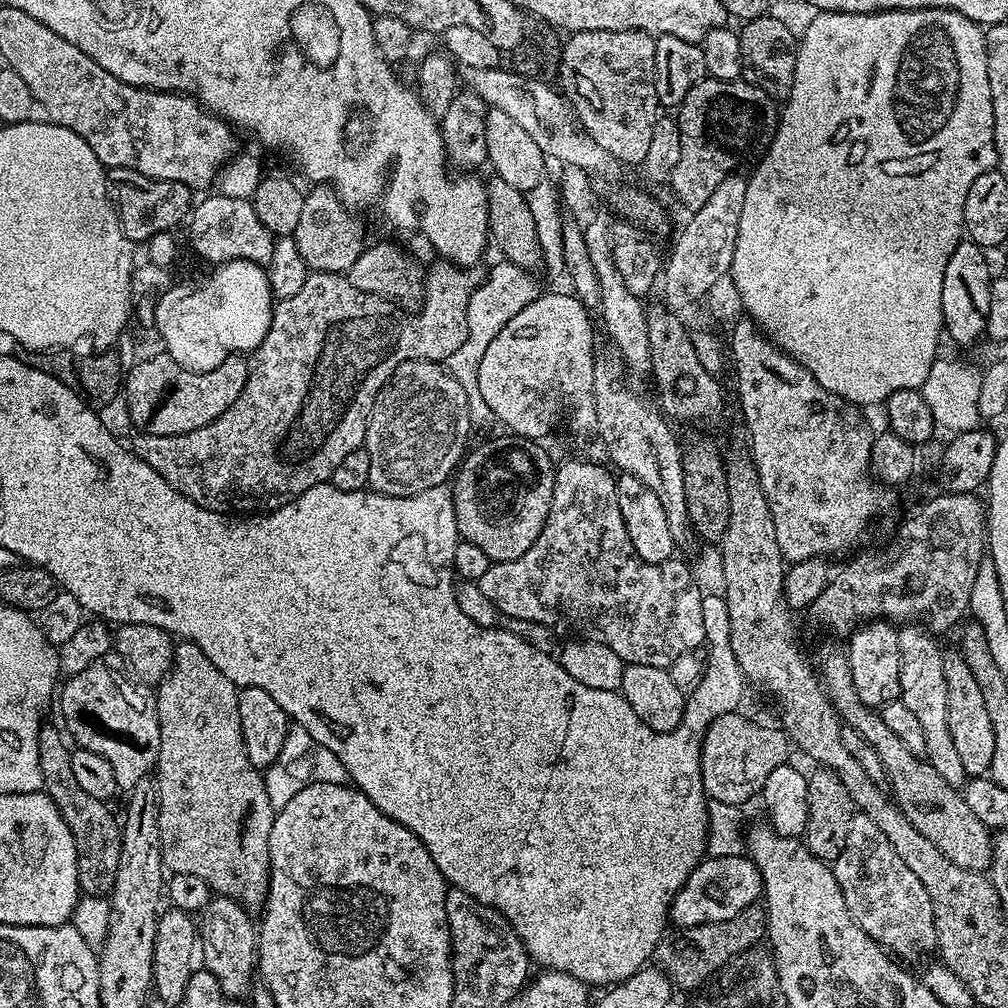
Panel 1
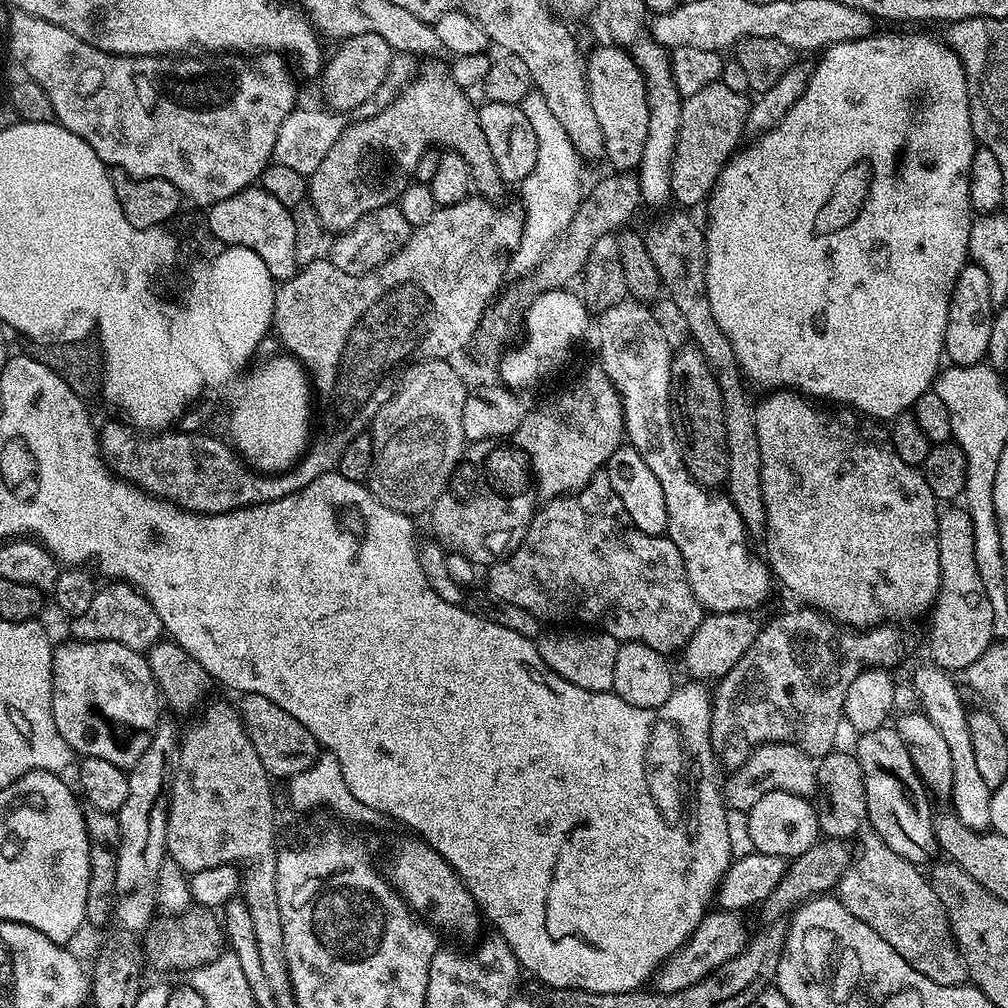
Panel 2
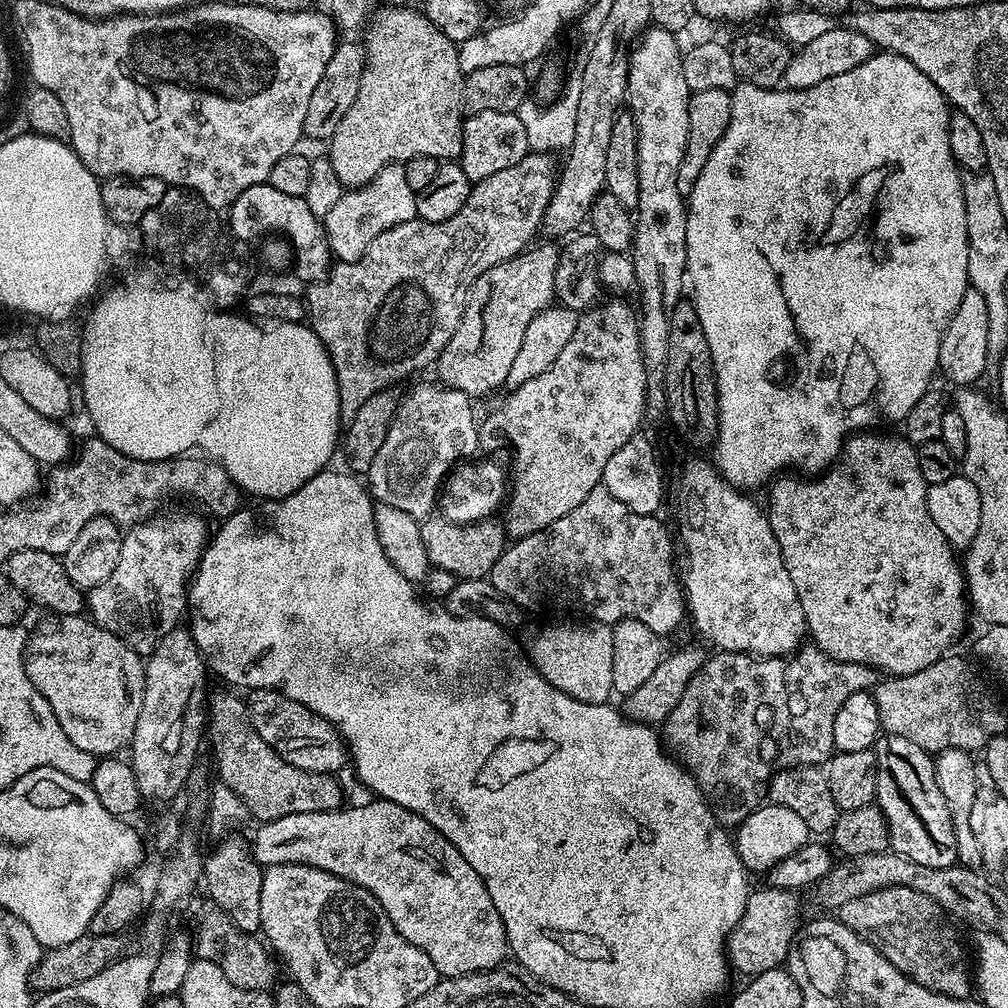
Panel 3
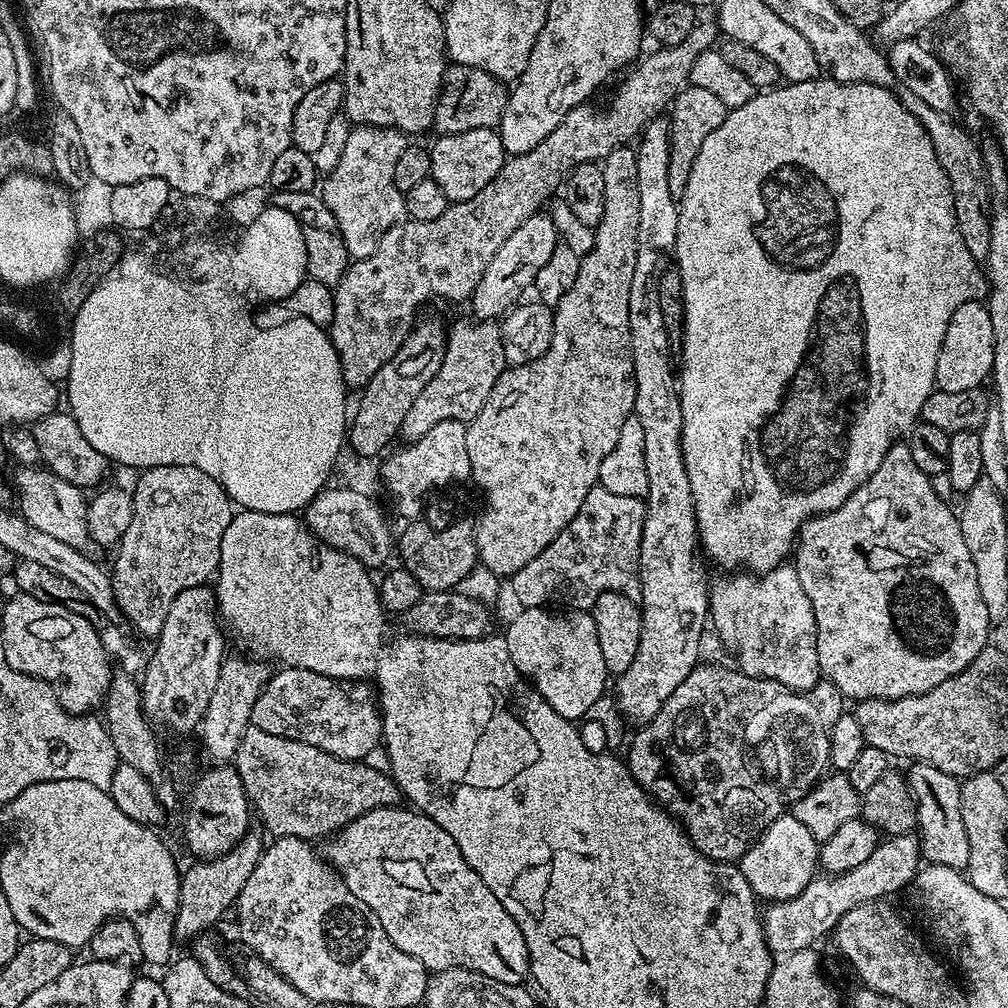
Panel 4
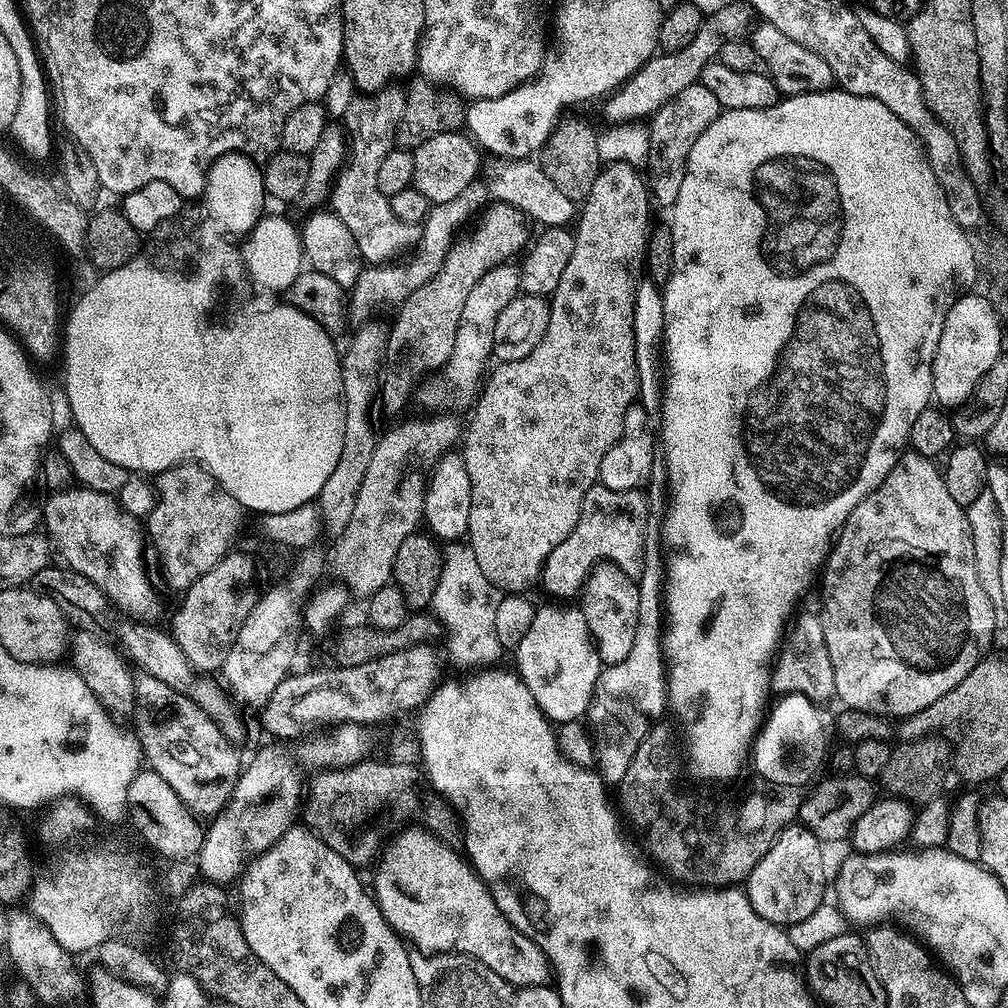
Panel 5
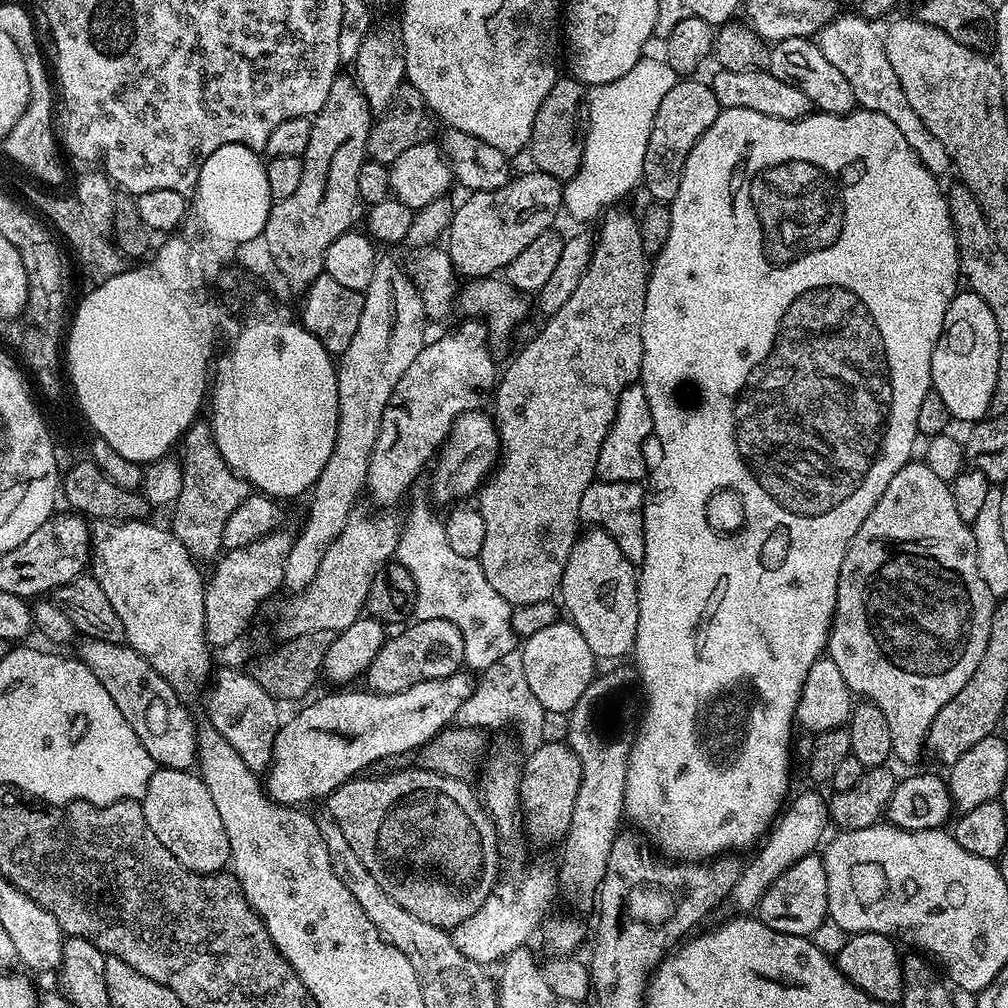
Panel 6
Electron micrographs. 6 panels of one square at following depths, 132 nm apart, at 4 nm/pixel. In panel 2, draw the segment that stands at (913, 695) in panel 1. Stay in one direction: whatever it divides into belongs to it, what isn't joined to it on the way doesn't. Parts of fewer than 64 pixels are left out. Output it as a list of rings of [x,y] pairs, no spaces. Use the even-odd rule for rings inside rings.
[[[927,666],[920,668],[912,676],[912,684],[916,687],[916,696],[920,699],[919,707],[938,726],[946,746],[950,748],[950,766],[952,767],[952,794],[950,797],[951,811],[956,814],[962,824],[970,830],[985,833],[990,828],[990,802],[993,789],[986,786],[981,777],[977,762],[974,759],[974,749],[970,743],[970,728],[968,712],[960,701],[960,692],[951,675],[942,668]]]

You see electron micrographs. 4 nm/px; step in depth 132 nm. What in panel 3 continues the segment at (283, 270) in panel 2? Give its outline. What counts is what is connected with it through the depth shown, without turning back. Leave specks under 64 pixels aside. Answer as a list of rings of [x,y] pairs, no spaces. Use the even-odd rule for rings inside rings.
[[[265,182],[258,186],[250,186],[250,190],[242,190],[242,194],[238,194],[238,198],[232,203],[232,207],[227,209],[226,216],[227,231],[240,240],[259,241],[271,234],[279,234],[287,240],[294,268],[296,264],[296,276],[304,280],[305,285],[314,284],[328,275],[334,257],[328,236],[324,233],[324,221],[314,214],[314,210],[310,210],[302,196],[282,194],[282,190],[274,190],[274,186]]]

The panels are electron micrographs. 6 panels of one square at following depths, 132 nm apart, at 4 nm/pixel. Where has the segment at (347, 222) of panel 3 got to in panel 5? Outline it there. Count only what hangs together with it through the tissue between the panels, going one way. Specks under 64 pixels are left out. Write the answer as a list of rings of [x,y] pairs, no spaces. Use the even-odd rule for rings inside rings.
[[[387,86],[371,94],[358,94],[344,111],[342,124],[350,147],[330,197],[331,211],[336,213],[346,230],[354,234],[360,256],[372,266],[389,263],[393,258],[403,257],[409,250],[415,249],[420,243],[422,231],[421,225],[398,222],[390,210],[388,197],[378,190],[378,165],[382,163],[382,158],[386,158],[386,154],[392,152],[398,122],[402,122],[402,110],[406,110],[405,89],[394,87]]]

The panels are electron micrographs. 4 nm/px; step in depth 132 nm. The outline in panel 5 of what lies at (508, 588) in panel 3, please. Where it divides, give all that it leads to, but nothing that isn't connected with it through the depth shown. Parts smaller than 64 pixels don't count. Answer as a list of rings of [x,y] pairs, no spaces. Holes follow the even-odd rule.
[[[597,483],[590,490],[586,490],[586,498],[582,498],[582,510],[578,514],[578,522],[574,530],[546,558],[544,568],[540,571],[539,583],[549,592],[549,597],[564,598],[560,596],[575,597],[581,591],[588,573],[601,562],[617,564],[627,576],[639,578],[644,569],[644,542],[648,528],[648,512],[650,505],[647,495],[643,491],[631,488],[630,490],[610,490],[610,486]]]

